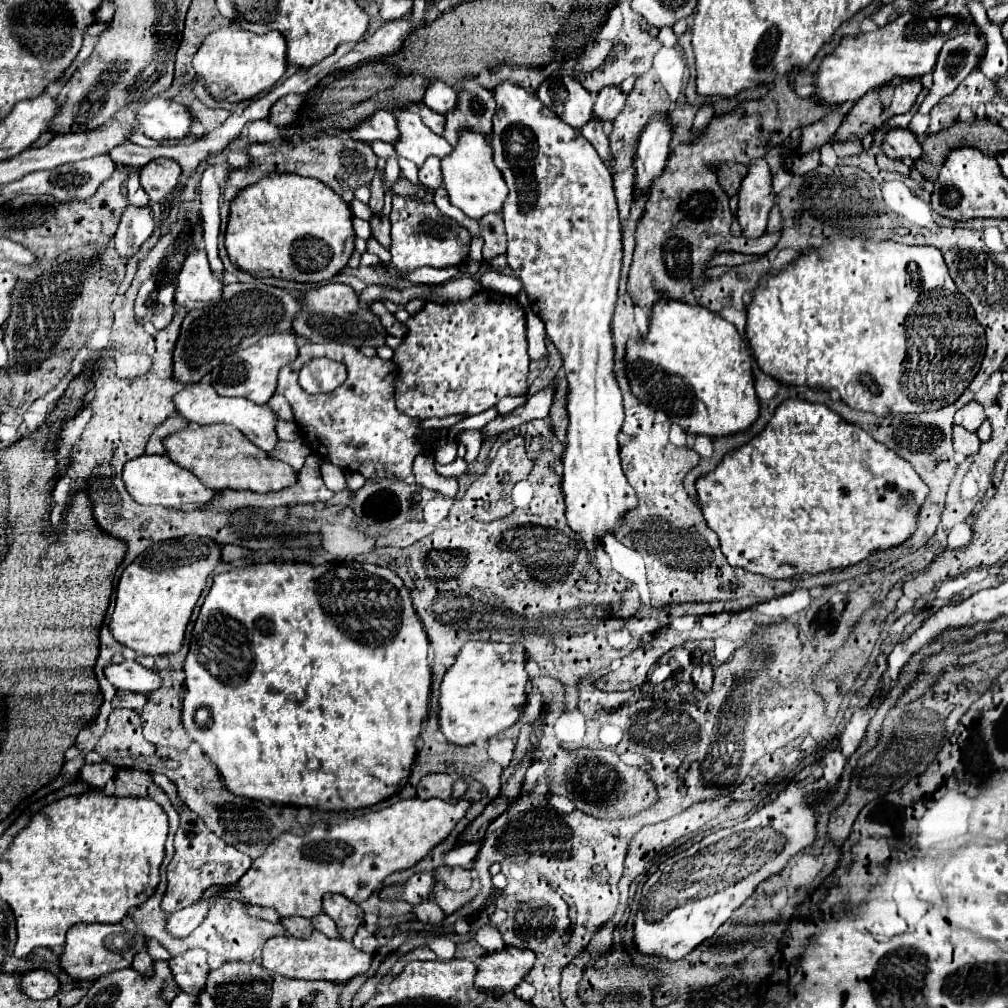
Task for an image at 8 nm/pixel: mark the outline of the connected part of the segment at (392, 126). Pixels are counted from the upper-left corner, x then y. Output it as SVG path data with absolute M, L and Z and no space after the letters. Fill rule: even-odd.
M378 110L370 120L362 122L358 128L350 130L348 136L352 136L354 140L362 140L362 142L382 140L382 142L388 142L394 146L394 140L398 140L398 122L394 120L392 112Z

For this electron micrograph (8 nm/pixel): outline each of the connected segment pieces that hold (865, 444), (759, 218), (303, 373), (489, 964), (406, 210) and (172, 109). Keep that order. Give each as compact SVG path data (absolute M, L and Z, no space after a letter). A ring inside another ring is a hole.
M786 400L782 406L778 406L778 410L776 410L774 418L770 420L770 424L766 426L766 430L760 436L756 436L752 442L748 442L746 446L738 448L736 452L726 454L726 458L722 460L722 464L714 472L698 478L696 490L698 490L698 504L702 508L702 514L708 522L708 526L718 534L720 548L722 548L724 556L728 558L730 566L742 568L746 572L762 574L768 578L778 578L778 580L780 578L794 578L800 574L820 574L820 572L828 572L828 570L836 570L836 568L848 568L848 566L854 566L854 564L866 560L870 554L900 546L916 532L920 508L928 496L928 486L924 484L924 480L916 474L916 470L906 460L896 456L884 444L876 442L862 428L844 422L828 406L810 404L804 400Z
M758 158L750 164L748 176L742 180L742 188L738 194L738 222L742 228L742 236L760 238L766 232L766 222L770 208L774 206L774 190L772 176L768 164Z
M314 358L300 370L300 386L308 394L328 394L346 380L346 366L330 358Z
M504 948L502 952L486 954L478 960L476 988L492 996L514 992L534 966L534 952L526 948Z
M394 196L392 200L392 264L388 272L396 276L396 272L410 272L422 266L432 268L452 268L462 266L470 250L470 234L460 228L454 220L442 216L442 212L434 204L422 204L412 198Z
M152 98L138 108L138 122L142 124L142 132L156 140L182 140L190 136L192 112L188 106L178 104L176 100Z

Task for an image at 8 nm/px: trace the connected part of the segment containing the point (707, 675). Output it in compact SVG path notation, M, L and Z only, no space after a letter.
M708 662L698 664L692 672L692 684L696 686L698 692L704 692L704 694L708 694L712 690L712 678L714 678L714 672Z

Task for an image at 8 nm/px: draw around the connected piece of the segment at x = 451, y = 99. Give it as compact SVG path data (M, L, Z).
M436 80L428 86L426 96L424 96L424 104L430 110L446 116L446 112L452 112L452 108L458 106L458 94L450 86L446 86L444 82Z

